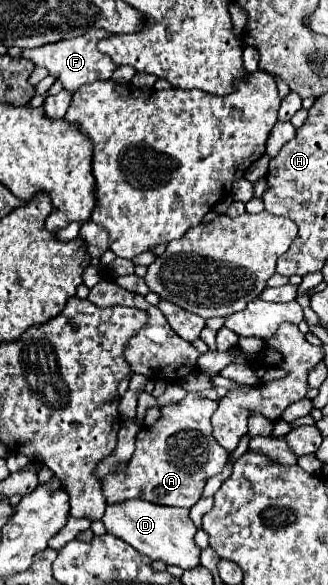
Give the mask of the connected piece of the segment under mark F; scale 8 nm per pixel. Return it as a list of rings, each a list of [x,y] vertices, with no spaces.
[[[89,30],[85,36],[79,38],[71,38],[71,40],[61,40],[61,42],[53,42],[53,44],[45,44],[41,48],[27,48],[23,50],[23,56],[29,58],[35,66],[45,66],[49,70],[49,74],[57,74],[59,82],[63,82],[65,90],[75,92],[79,86],[89,84],[89,82],[97,82],[97,80],[109,80],[111,74],[115,72],[117,64],[103,52],[97,50],[97,42],[101,38],[111,36],[105,30]]]

